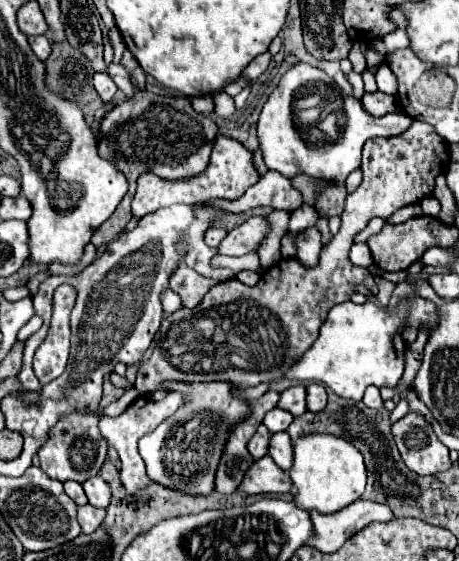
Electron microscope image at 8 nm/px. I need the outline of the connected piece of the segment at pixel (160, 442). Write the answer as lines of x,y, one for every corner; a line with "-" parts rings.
160,382
156,390
174,390
184,394
184,404
164,420
154,432
140,438
140,456
146,462
146,474
152,482
178,490
182,494
214,492
214,478
220,456
228,442
232,426
250,416
250,402
232,394
238,388
232,382

